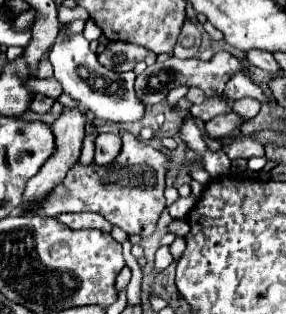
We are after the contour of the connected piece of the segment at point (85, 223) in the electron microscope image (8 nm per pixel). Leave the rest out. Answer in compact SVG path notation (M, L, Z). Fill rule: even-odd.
M78 212L78 214L58 214L56 216L58 222L76 228L76 230L84 230L84 228L98 228L104 232L110 232L112 224L108 224L100 214L94 212Z

